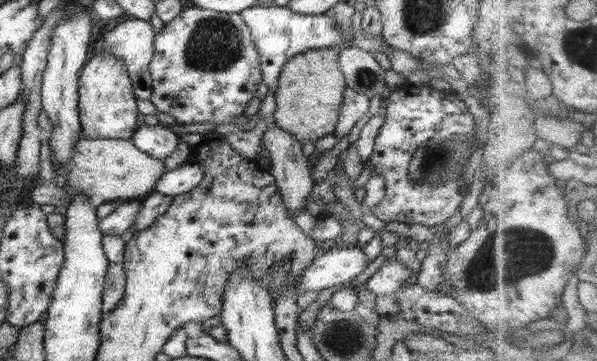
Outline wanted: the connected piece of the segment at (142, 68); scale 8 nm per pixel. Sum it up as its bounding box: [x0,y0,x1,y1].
[96,18,156,100]

